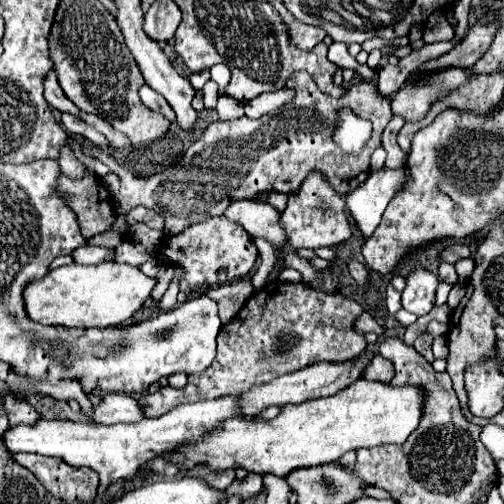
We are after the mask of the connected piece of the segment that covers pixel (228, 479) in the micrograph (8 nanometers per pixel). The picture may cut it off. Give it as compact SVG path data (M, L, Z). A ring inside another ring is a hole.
M227 470L227 472L217 472L215 476L211 476L211 478L209 478L209 484L211 484L211 488L223 490L223 488L227 488L233 480L235 480L235 470Z

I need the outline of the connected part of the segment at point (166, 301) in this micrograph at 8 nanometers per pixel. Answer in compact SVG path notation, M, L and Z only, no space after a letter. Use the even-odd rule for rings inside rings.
M175 268L175 280L171 282L169 290L165 292L165 296L161 298L161 310L173 310L173 306L177 304L177 294L179 294L179 280L181 280L181 268Z

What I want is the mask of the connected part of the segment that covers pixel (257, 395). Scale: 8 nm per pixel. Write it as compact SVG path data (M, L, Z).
M363 352L361 356L347 360L347 362L339 362L339 364L313 364L311 368L303 368L299 372L291 372L287 376L279 376L275 380L269 380L267 384L259 384L255 388L249 388L247 392L243 392L239 396L239 414L243 416L257 416L261 410L269 408L269 406L285 406L289 402L303 402L303 400L311 400L311 398L319 398L319 396L331 396L337 390L347 388L349 384L353 384L355 380L361 378L363 368L367 366L367 362L373 358L375 354L371 352Z

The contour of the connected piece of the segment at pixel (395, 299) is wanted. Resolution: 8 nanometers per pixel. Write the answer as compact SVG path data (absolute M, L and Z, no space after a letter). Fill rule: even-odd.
M391 284L387 286L387 292L385 292L385 304L387 304L387 312L391 316L401 310L401 294Z

